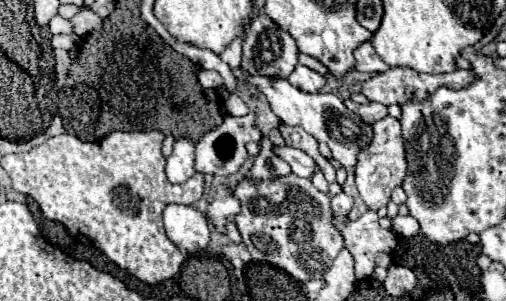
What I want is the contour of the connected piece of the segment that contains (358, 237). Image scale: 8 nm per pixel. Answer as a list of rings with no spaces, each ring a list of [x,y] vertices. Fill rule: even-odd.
[[[340,192],[332,196],[332,210],[336,214],[336,224],[342,228],[346,248],[352,252],[356,260],[356,278],[364,280],[372,276],[374,258],[378,252],[394,252],[398,246],[398,238],[394,232],[382,230],[378,224],[378,214],[368,210],[358,220],[348,220],[348,212],[352,208],[352,196]]]

